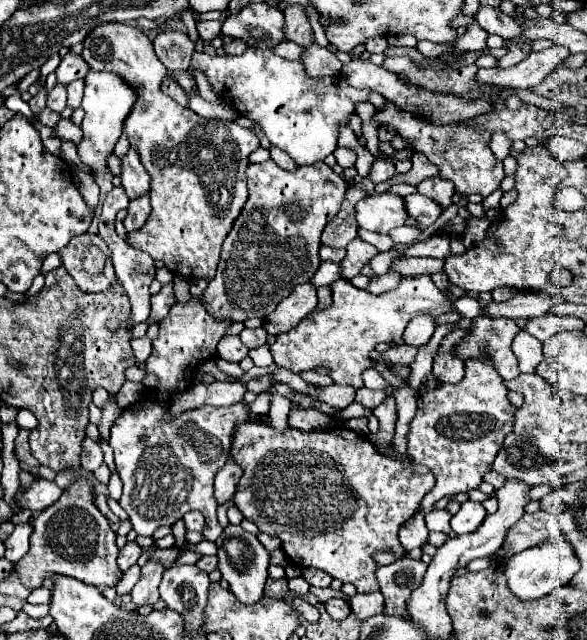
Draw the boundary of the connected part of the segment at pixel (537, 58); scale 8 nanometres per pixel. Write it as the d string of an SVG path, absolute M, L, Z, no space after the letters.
M553 45L543 51L531 53L527 59L513 67L491 67L491 69L479 69L475 75L475 81L499 85L499 87L521 87L529 89L539 85L547 75L551 75L557 65L567 59L571 53L563 45Z

